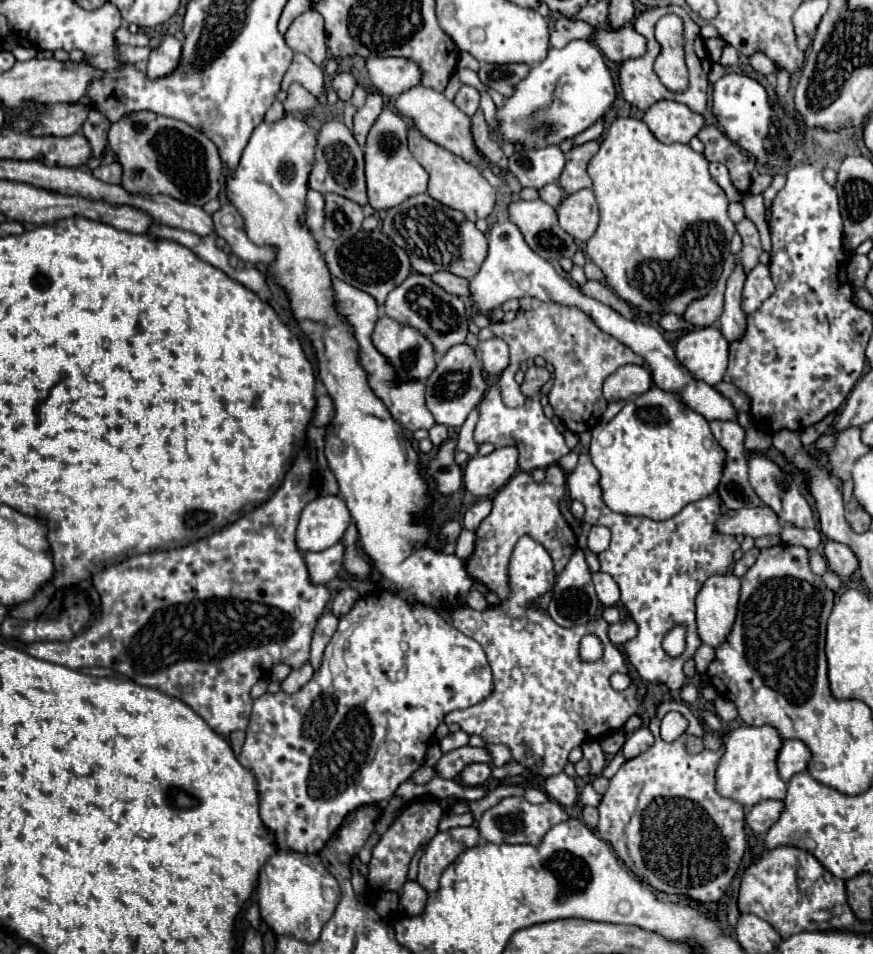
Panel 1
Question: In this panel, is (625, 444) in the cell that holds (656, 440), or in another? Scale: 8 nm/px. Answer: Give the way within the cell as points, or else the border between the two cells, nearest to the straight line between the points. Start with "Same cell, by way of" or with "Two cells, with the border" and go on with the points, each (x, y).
Same cell, by way of (649, 442)

